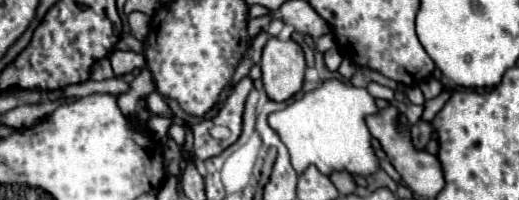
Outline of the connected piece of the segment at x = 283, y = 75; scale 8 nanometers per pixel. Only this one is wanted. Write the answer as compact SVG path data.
M271 37L263 47L261 57L261 79L269 99L291 99L303 85L305 67L305 55L299 43L295 43L293 39L281 41L279 37Z

